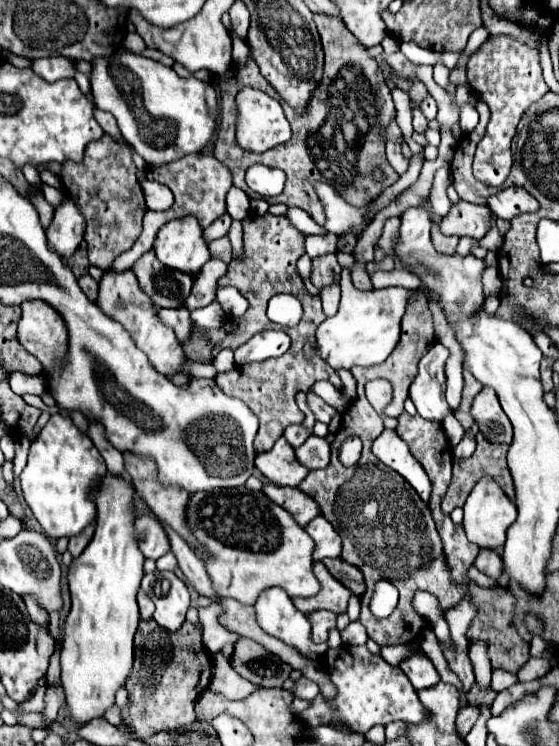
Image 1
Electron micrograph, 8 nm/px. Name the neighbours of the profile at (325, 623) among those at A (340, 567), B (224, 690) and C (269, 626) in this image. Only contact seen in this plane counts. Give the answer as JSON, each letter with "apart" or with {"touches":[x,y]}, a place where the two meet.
{"A":"apart","B":"apart","C":{"touches":[310,632]}}

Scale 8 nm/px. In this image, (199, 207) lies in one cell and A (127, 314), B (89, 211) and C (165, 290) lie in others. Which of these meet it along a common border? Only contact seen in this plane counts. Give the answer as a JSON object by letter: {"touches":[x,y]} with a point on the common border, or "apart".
{"A":{"touches":[119,270]},"B":{"touches":[133,244]},"C":{"touches":[139,257]}}

